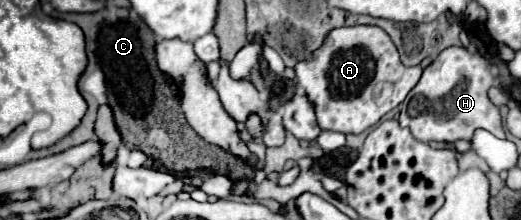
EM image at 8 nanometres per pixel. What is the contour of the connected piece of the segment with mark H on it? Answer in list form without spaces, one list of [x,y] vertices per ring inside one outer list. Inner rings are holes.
[[[449,46],[423,70],[417,86],[399,106],[399,124],[409,128],[419,142],[471,142],[479,128],[489,130],[497,138],[505,138],[499,108],[487,96],[493,82],[495,76],[483,56],[465,46]],[[439,102],[443,106],[437,106]]]

